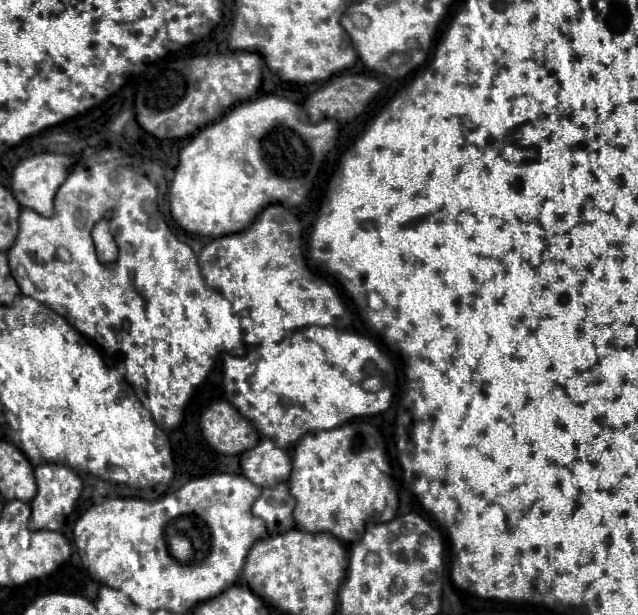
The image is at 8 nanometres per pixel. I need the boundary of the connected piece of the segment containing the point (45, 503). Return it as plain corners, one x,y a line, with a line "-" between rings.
45,463
35,467
35,479
37,479
37,495
31,501
31,516
29,529
32,531
47,529
47,531
59,531
65,525
67,515
73,511
75,501
81,495
81,477
73,473
65,465
55,465
55,463

